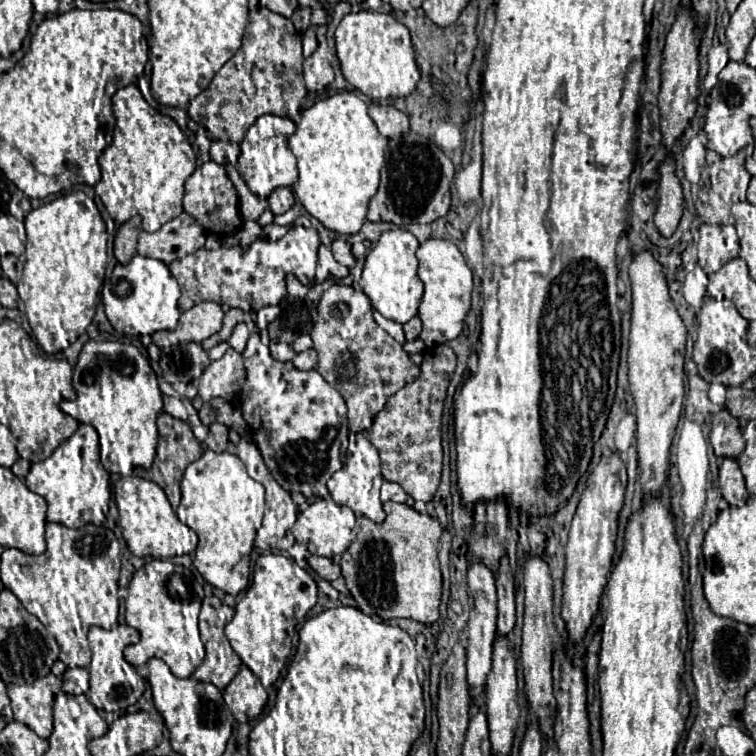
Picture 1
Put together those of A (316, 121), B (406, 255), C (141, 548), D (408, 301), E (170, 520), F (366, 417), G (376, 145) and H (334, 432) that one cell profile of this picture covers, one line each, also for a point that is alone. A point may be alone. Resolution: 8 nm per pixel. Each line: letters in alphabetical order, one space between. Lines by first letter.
A G
B D
C E
F
H

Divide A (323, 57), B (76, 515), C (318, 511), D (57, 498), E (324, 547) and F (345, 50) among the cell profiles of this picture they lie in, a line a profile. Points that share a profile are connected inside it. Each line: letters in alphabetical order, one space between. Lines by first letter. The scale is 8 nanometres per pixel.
A
B D
C E
F

